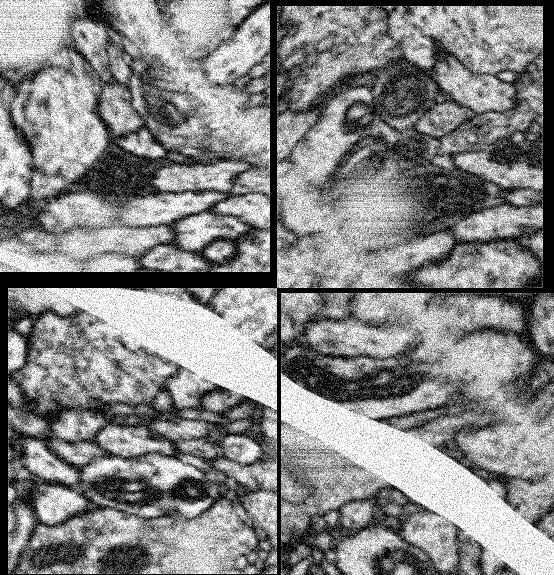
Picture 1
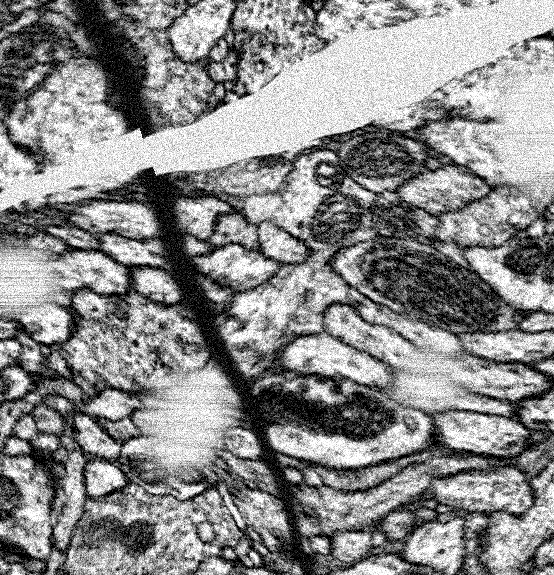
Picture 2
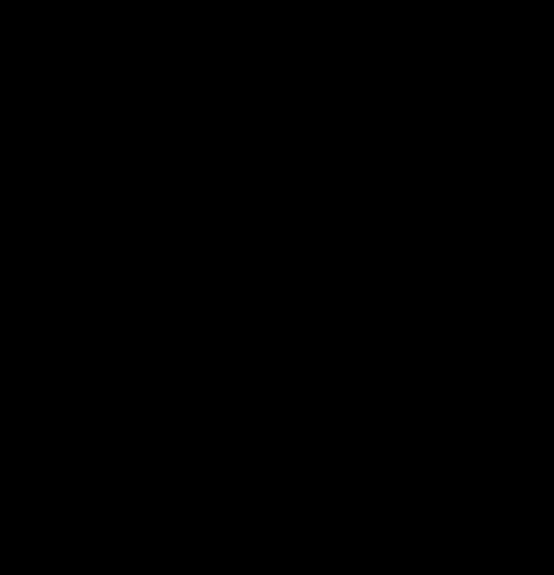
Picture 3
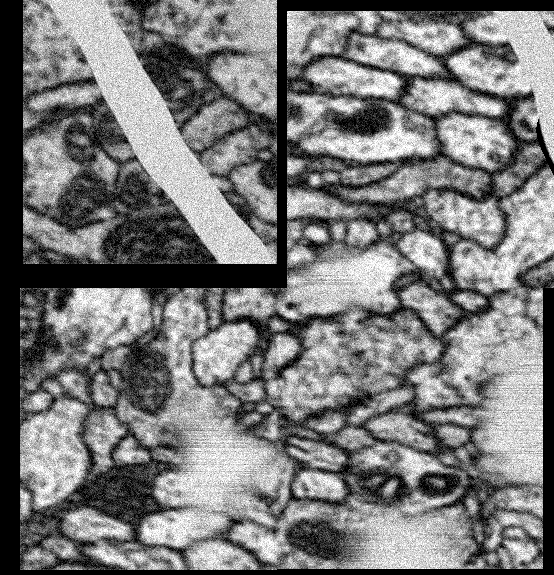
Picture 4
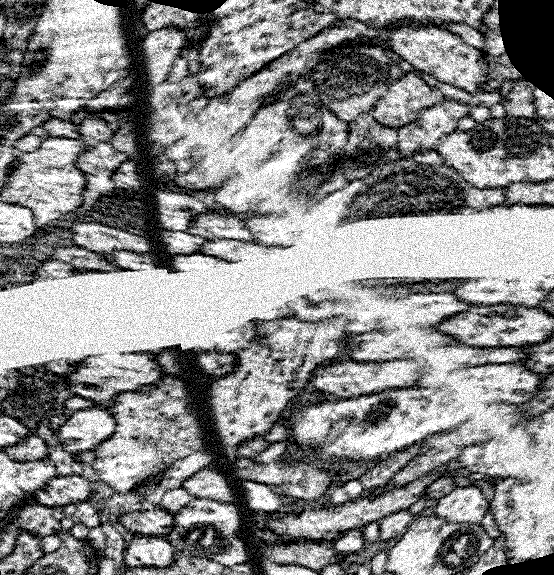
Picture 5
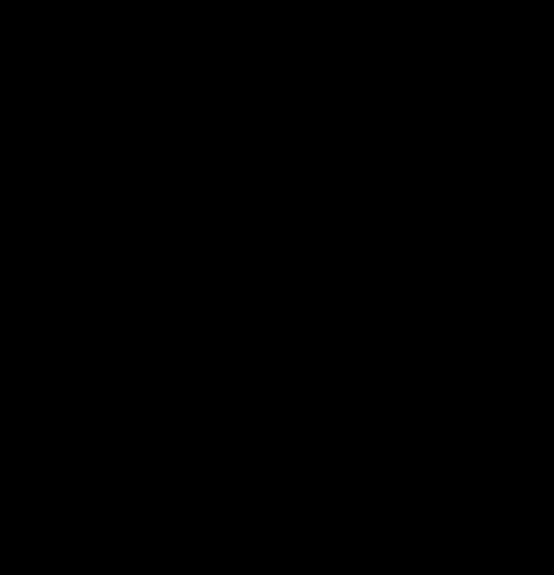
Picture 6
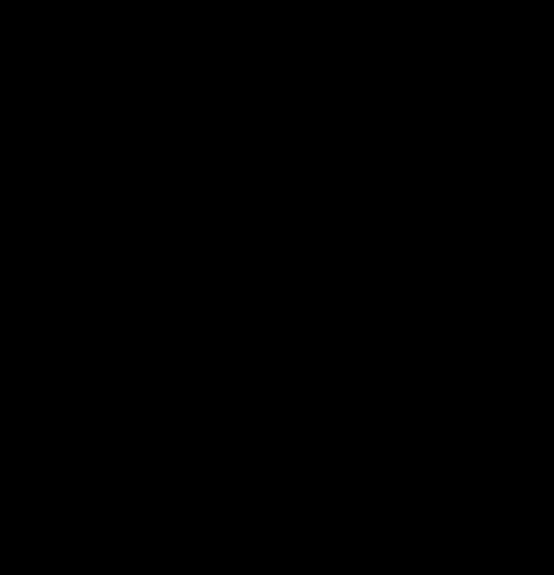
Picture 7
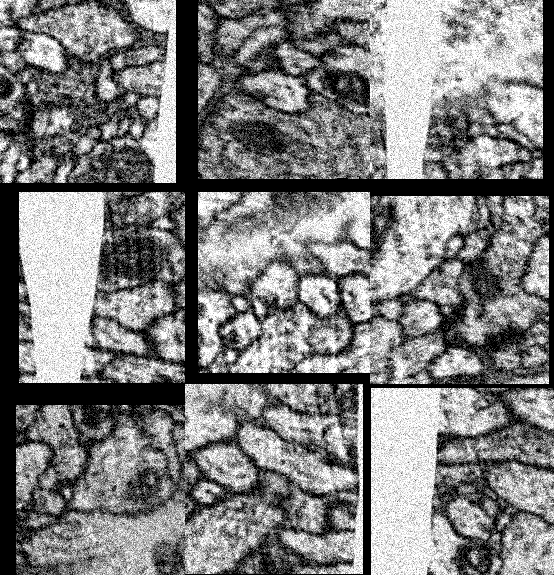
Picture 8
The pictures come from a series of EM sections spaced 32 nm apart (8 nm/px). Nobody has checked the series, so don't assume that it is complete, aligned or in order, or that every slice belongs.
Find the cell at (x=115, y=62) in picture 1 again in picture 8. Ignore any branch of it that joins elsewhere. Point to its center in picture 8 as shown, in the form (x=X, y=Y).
(x=422, y=318)

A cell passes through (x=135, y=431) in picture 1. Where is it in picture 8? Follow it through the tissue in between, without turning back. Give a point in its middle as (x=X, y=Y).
(x=362, y=34)

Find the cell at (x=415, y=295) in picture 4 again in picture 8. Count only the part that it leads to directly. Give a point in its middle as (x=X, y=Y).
(x=365, y=303)

